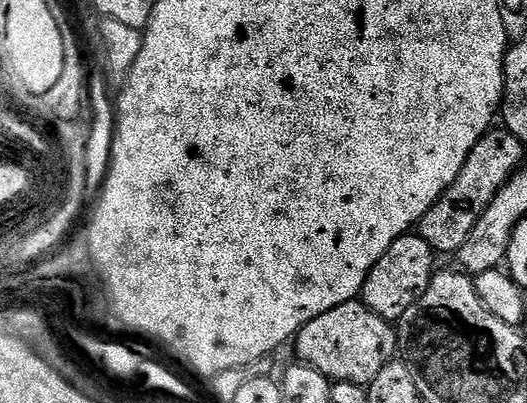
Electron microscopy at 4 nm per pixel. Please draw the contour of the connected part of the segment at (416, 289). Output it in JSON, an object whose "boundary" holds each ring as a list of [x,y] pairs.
{"boundary":[[[407,234],[396,238],[396,242],[388,246],[384,258],[380,258],[376,266],[372,266],[360,293],[362,303],[380,318],[397,322],[404,314],[404,310],[408,310],[408,306],[415,304],[424,294],[424,290],[428,290],[430,279],[436,271],[434,259],[436,259],[434,248],[428,246],[428,242],[424,242],[422,236]]]}

